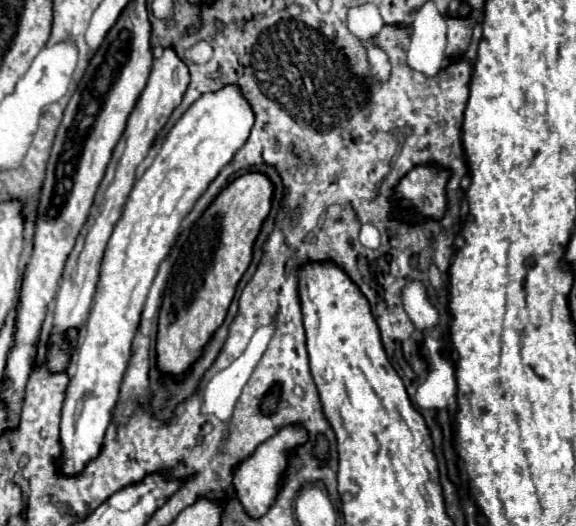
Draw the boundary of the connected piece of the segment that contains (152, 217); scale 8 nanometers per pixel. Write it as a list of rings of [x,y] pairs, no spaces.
[[[224,85],[220,91],[204,93],[168,131],[160,153],[136,181],[108,241],[94,307],[76,349],[76,371],[66,389],[60,421],[62,451],[54,461],[62,475],[80,475],[84,467],[100,455],[112,411],[118,403],[120,383],[128,367],[140,313],[160,263],[176,241],[180,225],[194,203],[248,141],[254,119],[252,105],[244,99],[240,85]]]

